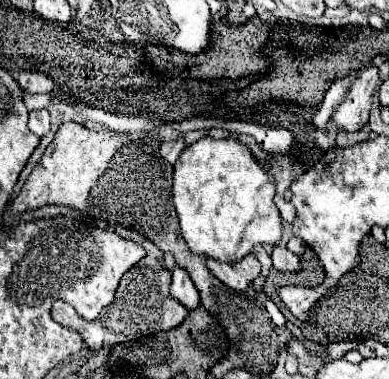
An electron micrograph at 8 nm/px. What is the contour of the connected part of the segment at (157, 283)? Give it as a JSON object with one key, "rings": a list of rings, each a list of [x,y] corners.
{"rings":[[[147,244],[147,256],[121,278],[115,300],[99,314],[95,322],[77,322],[75,330],[83,334],[89,348],[101,348],[103,344],[119,344],[145,334],[171,330],[183,322],[183,318],[187,316],[187,308],[179,306],[179,302],[171,298],[169,286],[171,272],[165,268],[163,252],[157,250],[153,244]]]}

